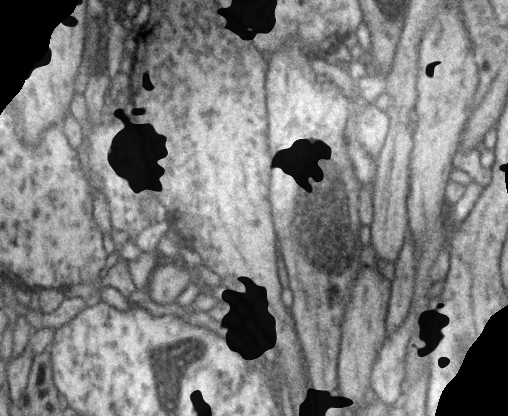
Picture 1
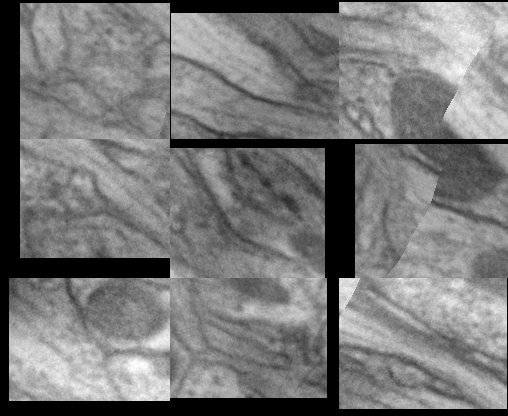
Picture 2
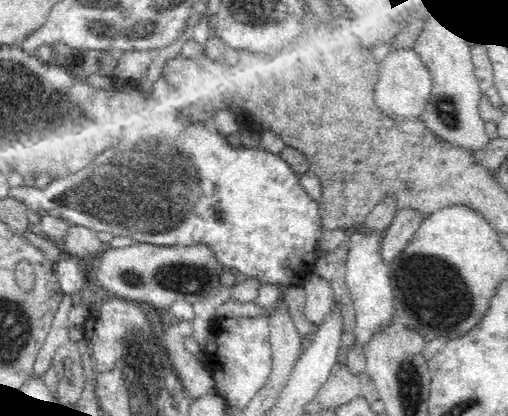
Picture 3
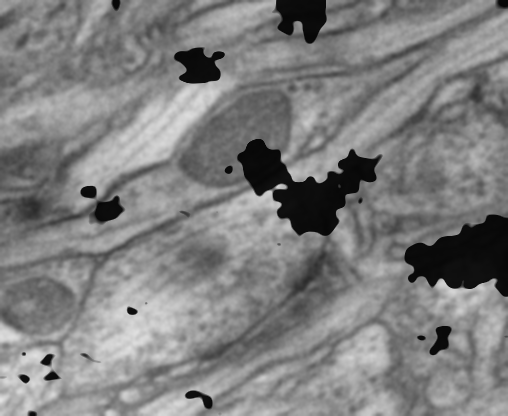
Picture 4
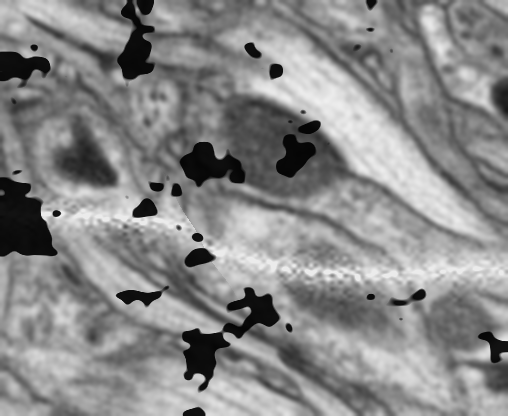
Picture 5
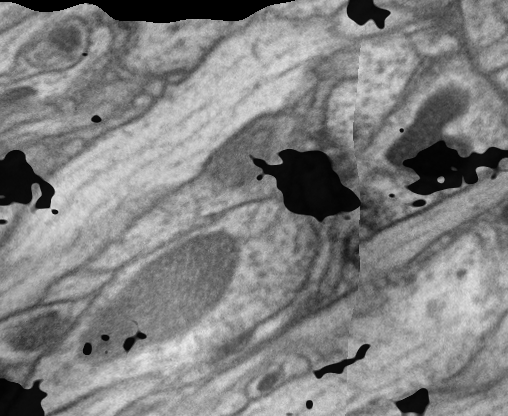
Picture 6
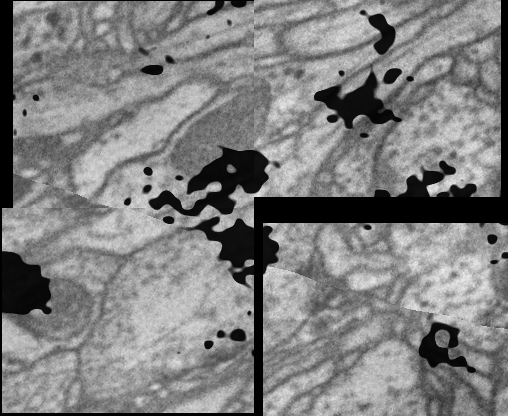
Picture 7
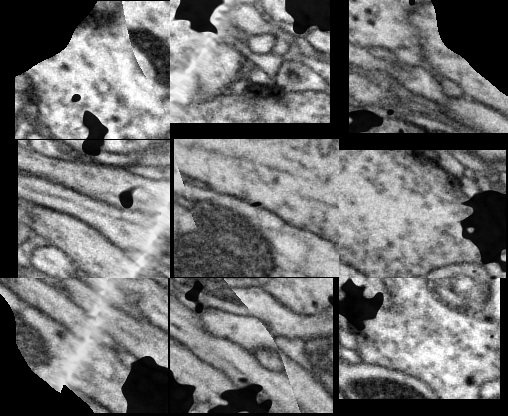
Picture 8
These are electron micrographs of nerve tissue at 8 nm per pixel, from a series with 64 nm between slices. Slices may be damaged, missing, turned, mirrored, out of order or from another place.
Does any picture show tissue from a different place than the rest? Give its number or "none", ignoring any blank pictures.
3

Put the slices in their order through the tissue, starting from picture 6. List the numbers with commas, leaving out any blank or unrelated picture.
6, 5, 2, 4, 7, 8, 1

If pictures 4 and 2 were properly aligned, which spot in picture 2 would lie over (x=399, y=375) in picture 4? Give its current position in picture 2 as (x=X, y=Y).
(x=136, y=86)

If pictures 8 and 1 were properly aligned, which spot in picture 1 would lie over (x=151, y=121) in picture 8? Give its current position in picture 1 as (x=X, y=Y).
(x=215, y=365)

